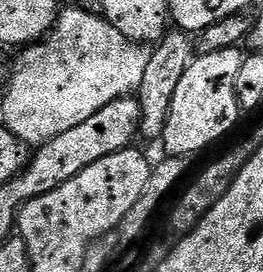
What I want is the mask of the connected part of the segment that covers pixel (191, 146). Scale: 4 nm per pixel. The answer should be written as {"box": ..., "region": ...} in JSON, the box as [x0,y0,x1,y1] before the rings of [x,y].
{"box":[162,47,244,157],"region":[[[231,47],[218,49],[218,53],[197,54],[193,58],[186,73],[182,73],[182,81],[178,81],[178,90],[170,105],[170,117],[162,140],[165,156],[193,157],[235,129],[236,122],[242,118],[236,82],[244,56],[240,47]]]}

